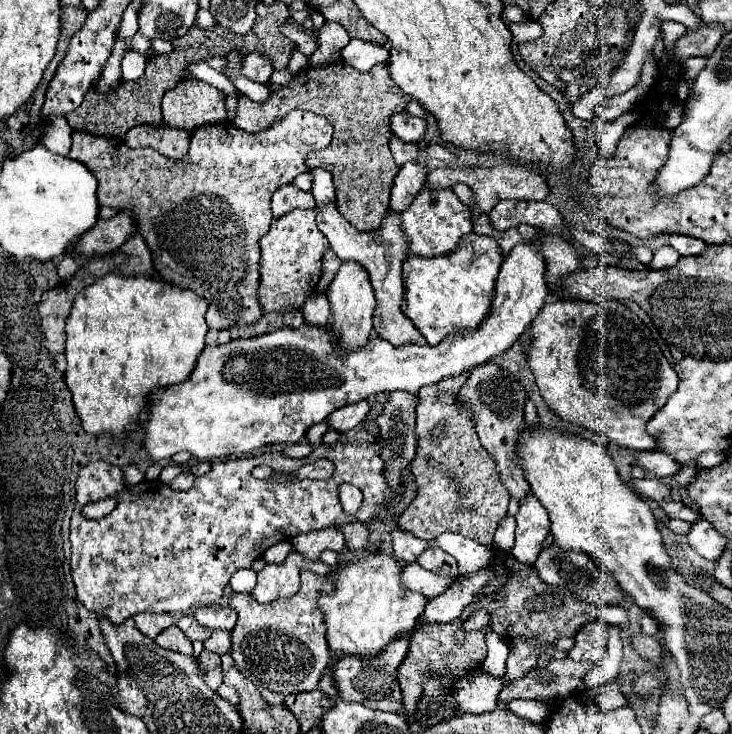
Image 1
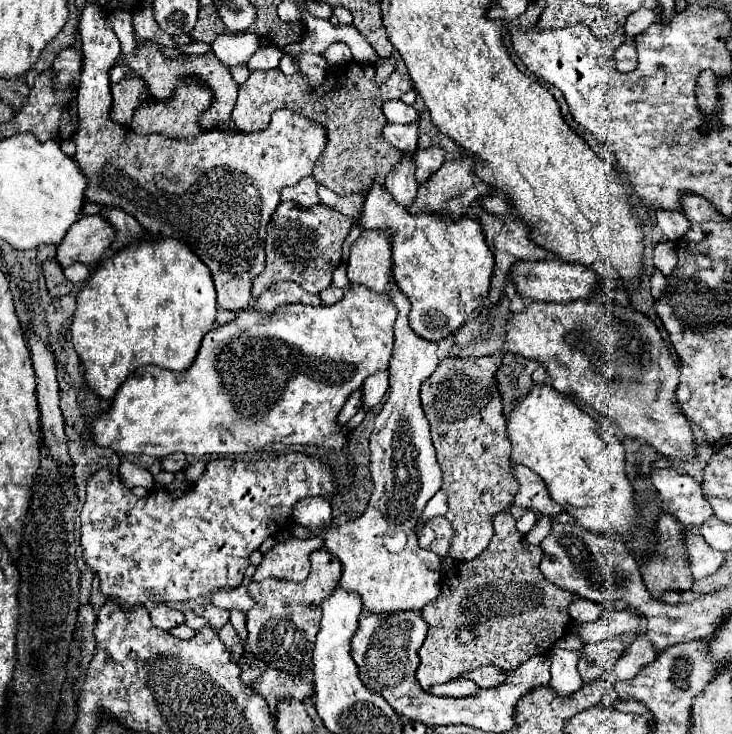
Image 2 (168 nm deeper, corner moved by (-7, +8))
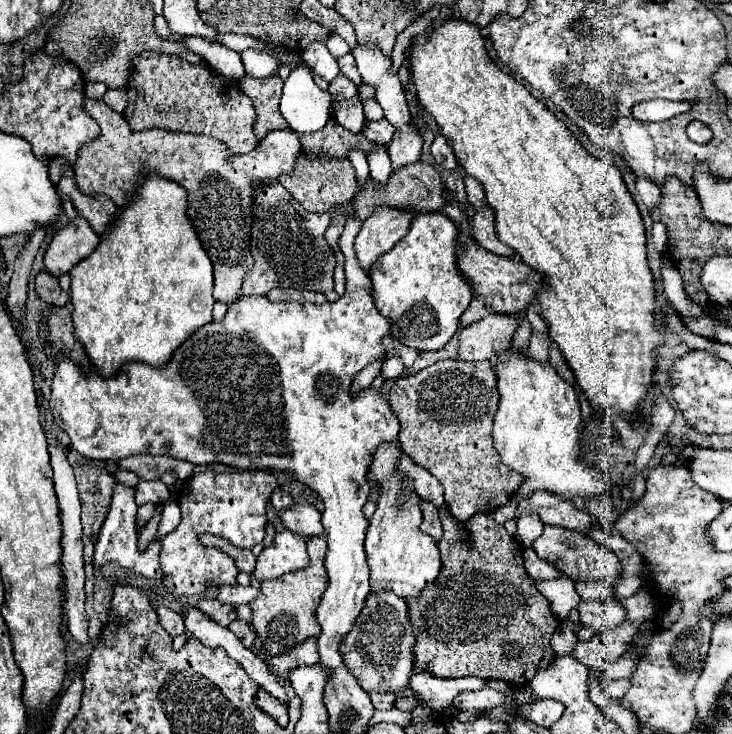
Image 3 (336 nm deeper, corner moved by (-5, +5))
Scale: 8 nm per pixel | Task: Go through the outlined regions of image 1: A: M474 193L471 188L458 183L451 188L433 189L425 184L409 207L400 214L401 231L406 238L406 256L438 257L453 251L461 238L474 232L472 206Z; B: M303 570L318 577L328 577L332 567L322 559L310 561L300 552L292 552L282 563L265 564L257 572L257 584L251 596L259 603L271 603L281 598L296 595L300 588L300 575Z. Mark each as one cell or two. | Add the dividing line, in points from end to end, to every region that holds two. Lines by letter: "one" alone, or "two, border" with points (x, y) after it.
A: two, border (451, 187), (453, 192), (470, 207)
B: one

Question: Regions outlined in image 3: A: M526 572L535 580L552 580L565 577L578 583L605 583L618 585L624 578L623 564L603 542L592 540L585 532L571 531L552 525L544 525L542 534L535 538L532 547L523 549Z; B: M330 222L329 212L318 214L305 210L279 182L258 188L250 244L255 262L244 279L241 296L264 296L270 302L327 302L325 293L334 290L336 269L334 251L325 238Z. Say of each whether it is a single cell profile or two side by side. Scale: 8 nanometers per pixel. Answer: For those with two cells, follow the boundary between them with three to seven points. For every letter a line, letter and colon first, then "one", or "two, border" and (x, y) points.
A: two, border (531, 547), (537, 555), (557, 569), (561, 576)
B: two, border (324, 294), (310, 289), (297, 290), (292, 287), (273, 287), (265, 296)

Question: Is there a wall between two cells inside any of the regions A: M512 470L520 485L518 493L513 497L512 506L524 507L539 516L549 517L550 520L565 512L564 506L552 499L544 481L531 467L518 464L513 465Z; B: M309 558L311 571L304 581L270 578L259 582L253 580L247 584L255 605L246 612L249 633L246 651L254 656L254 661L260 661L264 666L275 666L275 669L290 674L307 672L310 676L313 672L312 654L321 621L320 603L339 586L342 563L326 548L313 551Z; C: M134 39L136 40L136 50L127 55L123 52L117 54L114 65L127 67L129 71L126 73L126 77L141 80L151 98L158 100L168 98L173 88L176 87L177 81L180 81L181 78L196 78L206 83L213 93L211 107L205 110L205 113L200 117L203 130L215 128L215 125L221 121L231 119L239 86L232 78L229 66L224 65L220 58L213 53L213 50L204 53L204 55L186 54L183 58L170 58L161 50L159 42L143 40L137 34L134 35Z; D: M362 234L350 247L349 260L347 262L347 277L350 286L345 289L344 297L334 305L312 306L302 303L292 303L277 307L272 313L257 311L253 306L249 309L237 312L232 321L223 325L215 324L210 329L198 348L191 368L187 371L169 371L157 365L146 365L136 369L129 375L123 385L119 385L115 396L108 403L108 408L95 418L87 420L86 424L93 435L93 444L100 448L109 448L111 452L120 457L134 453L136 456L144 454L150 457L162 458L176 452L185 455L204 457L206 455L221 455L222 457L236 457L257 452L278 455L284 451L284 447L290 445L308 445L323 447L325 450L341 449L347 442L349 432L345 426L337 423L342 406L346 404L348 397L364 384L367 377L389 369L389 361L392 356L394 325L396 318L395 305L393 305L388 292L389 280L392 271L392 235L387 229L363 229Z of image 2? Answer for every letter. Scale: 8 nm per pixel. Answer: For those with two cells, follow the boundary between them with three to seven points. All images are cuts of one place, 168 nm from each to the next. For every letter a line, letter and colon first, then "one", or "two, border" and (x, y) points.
A: one
B: one
C: one
D: two, border (350, 284), (362, 284), (372, 291), (380, 293), (387, 291)

